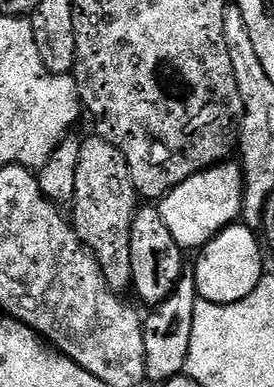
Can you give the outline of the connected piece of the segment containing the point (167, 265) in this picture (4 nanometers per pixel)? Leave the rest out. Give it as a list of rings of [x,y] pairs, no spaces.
[[[154,205],[139,206],[132,221],[132,291],[147,303],[147,308],[159,307],[176,289],[184,274],[182,255],[184,248],[172,237],[161,210]]]

